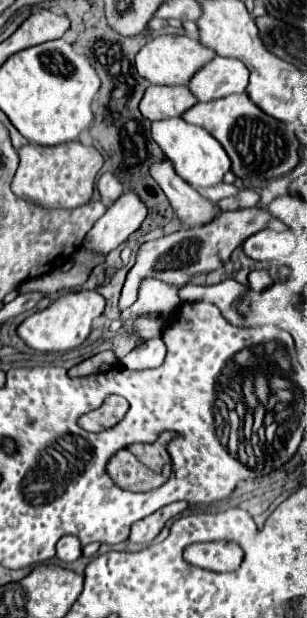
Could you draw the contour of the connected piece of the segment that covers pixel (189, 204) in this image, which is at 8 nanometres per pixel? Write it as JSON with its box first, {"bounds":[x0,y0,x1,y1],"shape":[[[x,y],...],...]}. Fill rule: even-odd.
{"bounds":[150,160,220,228],"shape":[[[170,160],[156,162],[150,168],[150,176],[164,190],[176,218],[184,222],[188,228],[208,224],[220,214],[220,208],[216,206],[216,202],[200,196],[190,184],[186,184],[180,176],[176,176]]]}

